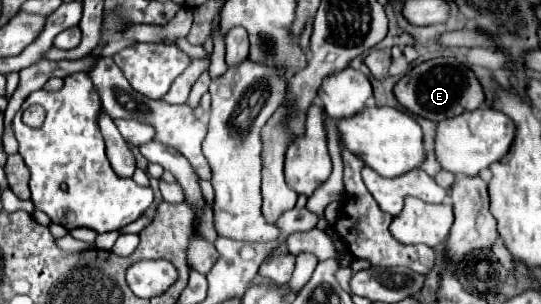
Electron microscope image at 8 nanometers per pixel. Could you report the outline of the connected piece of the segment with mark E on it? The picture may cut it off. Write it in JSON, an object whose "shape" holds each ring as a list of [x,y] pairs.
{"shape":[[[435,58],[417,64],[395,84],[393,94],[399,100],[399,104],[407,108],[411,114],[429,118],[433,122],[459,116],[463,112],[473,112],[485,100],[475,74],[455,58]]]}

